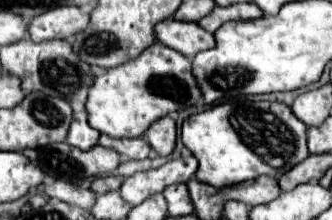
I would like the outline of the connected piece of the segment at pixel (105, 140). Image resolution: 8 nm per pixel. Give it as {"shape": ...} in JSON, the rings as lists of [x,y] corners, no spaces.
{"shape":[[[100,135],[98,141],[102,147],[110,147],[116,149],[124,159],[146,159],[150,155],[150,145],[138,137],[138,139],[114,139],[108,135]]]}

